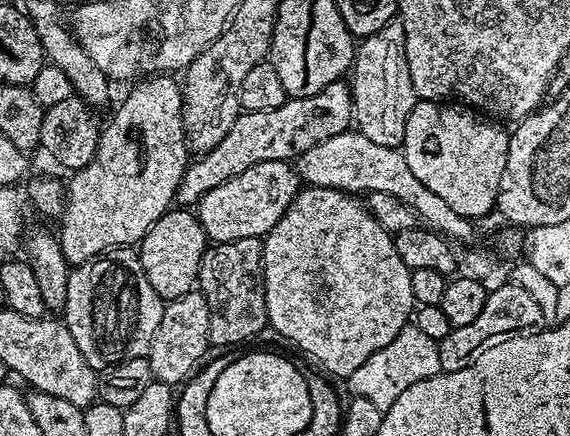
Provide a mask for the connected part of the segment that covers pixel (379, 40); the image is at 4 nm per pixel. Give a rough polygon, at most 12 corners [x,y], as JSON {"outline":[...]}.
{"outline":[[395,18],[357,45],[352,122],[401,147],[417,97]]}

